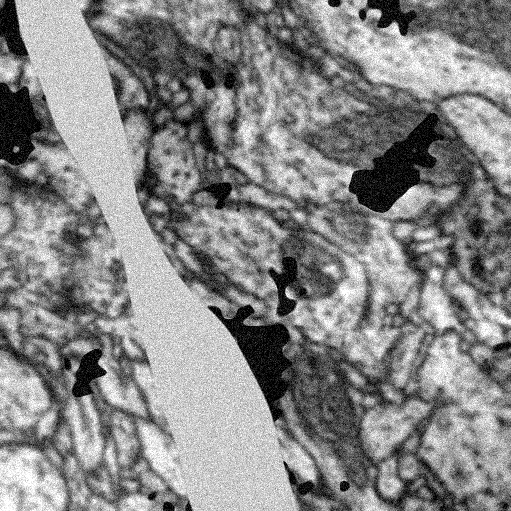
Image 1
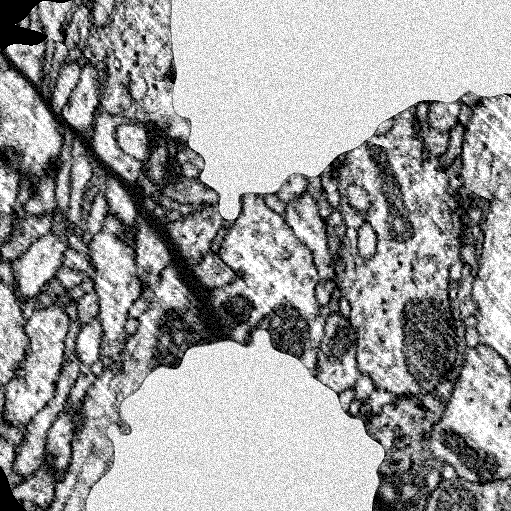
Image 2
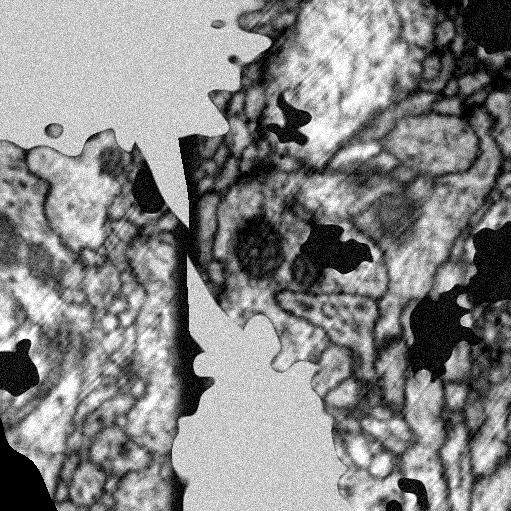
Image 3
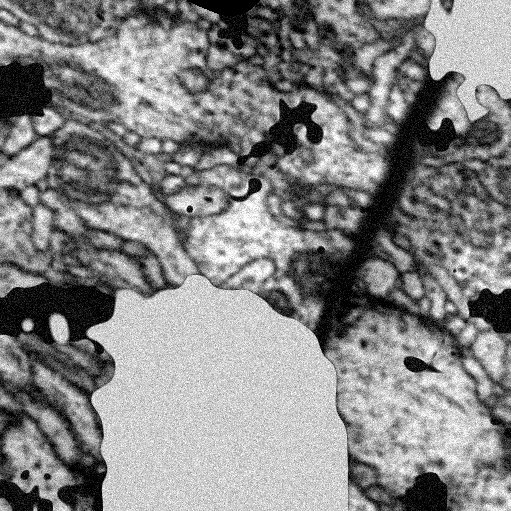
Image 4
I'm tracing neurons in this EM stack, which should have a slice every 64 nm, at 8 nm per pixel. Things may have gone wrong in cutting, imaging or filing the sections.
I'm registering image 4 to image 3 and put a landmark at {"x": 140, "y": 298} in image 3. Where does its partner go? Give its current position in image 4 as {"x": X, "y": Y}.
{"x": 365, "y": 120}

